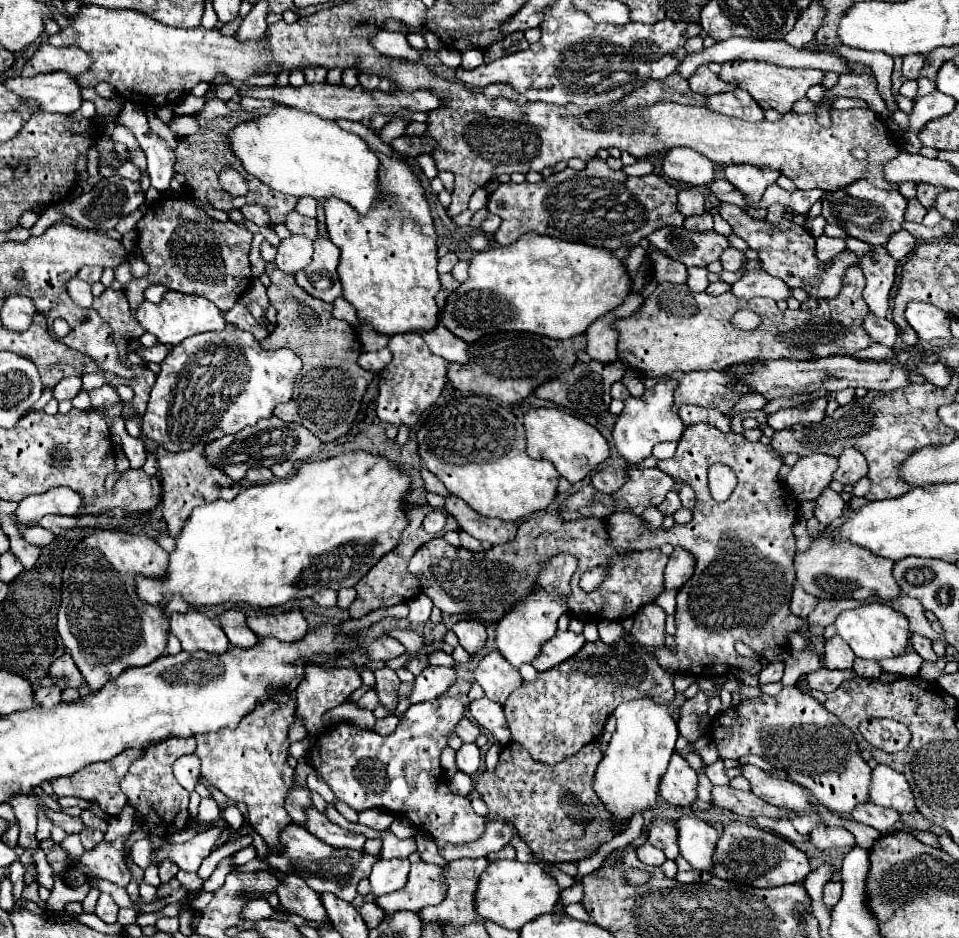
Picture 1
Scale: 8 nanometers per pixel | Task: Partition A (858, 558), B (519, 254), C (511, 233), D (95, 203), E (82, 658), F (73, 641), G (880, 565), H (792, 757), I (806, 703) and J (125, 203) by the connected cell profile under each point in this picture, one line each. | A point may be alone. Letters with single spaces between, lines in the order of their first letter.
A G
B
C
D J
E F
H I

